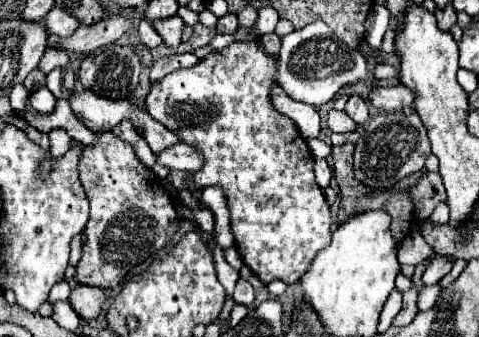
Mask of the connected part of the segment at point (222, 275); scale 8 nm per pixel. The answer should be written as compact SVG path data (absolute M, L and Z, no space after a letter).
M202 232L202 238L204 238L204 242L206 242L206 244L210 244L210 248L214 250L214 262L216 262L218 280L220 280L220 284L224 286L226 296L232 296L232 294L234 294L234 286L236 286L236 282L238 282L238 278L240 278L240 272L238 272L238 270L234 270L234 268L226 262L226 258L224 258L222 250L216 246L216 242L212 240L212 236L210 236L210 234L204 234L204 232Z

